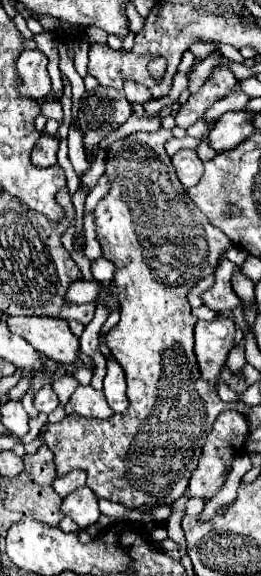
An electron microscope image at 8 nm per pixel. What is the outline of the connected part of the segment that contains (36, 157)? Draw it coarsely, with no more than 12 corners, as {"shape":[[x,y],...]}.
{"shape":[[43,132],[31,152],[39,168],[57,164],[59,138]]}

